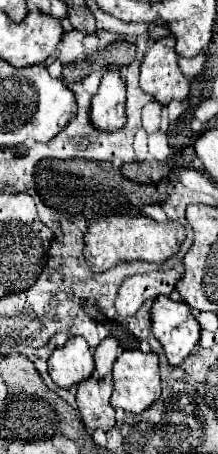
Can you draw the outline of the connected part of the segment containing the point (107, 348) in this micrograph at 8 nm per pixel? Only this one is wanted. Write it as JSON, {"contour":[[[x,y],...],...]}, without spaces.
{"contour":[[[107,337],[95,347],[93,355],[95,355],[95,371],[99,373],[99,377],[107,377],[119,355],[119,343],[113,337]]]}

